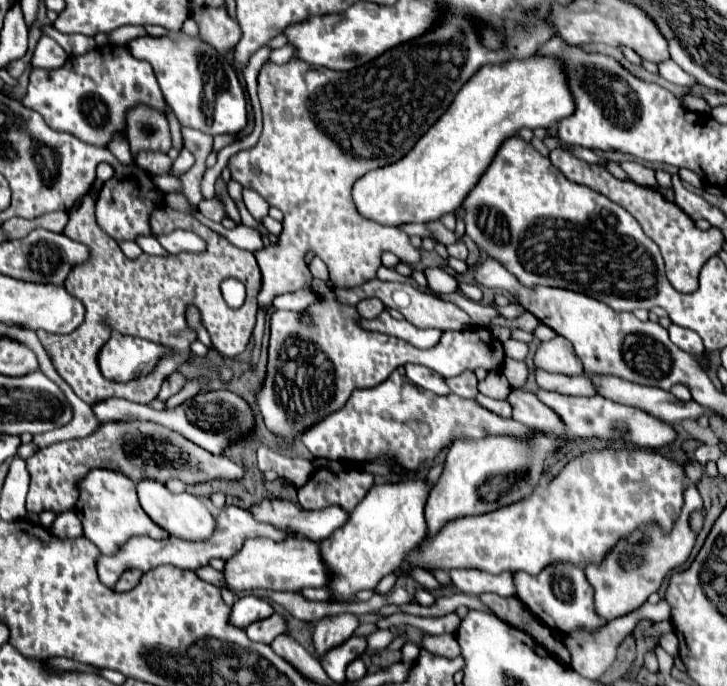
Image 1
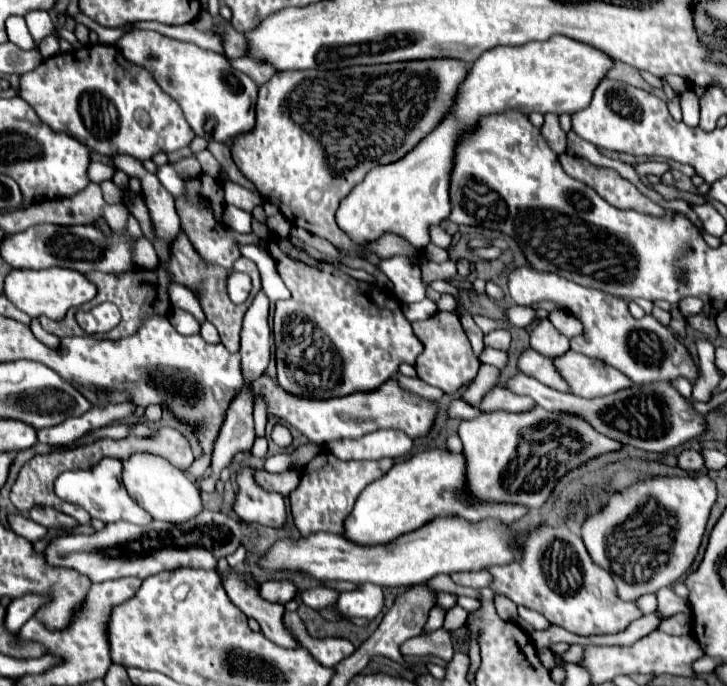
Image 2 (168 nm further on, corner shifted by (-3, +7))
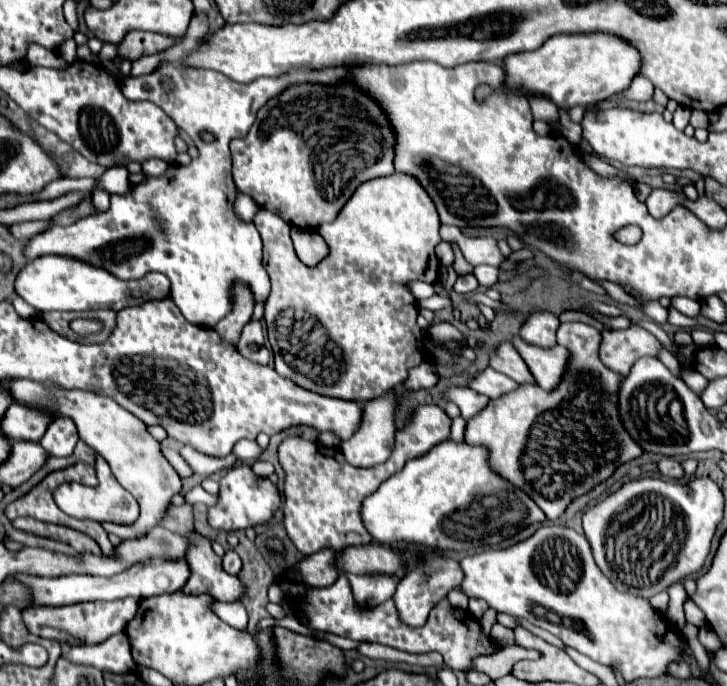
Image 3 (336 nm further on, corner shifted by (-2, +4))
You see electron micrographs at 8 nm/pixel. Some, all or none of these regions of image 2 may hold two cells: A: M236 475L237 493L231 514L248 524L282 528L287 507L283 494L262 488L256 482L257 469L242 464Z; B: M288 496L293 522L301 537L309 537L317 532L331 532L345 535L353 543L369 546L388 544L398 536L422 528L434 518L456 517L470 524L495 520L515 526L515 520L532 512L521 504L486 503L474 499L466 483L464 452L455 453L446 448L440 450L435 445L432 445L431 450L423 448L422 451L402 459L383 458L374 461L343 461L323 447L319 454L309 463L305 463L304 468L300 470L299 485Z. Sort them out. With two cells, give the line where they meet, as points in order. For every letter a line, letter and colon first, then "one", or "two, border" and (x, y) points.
A: one
B: two, border (396, 460), (380, 478), (369, 483), (357, 496), (351, 511), (344, 519), (344, 534)

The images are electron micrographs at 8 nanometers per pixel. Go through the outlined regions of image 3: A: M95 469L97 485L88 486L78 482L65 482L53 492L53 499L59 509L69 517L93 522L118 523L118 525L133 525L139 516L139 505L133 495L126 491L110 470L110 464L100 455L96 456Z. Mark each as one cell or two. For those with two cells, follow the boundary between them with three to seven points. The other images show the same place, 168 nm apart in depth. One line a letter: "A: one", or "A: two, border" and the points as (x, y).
A: one

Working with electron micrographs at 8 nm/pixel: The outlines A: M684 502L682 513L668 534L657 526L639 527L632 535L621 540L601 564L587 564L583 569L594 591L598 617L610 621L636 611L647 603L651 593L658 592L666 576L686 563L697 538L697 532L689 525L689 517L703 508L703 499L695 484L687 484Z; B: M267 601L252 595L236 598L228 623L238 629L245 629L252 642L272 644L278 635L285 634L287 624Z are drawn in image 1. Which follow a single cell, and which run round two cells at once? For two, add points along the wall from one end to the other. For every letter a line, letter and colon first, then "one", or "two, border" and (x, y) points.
A: one
B: two, border (275, 613), (270, 614), (266, 618), (251, 622), (244, 628)

